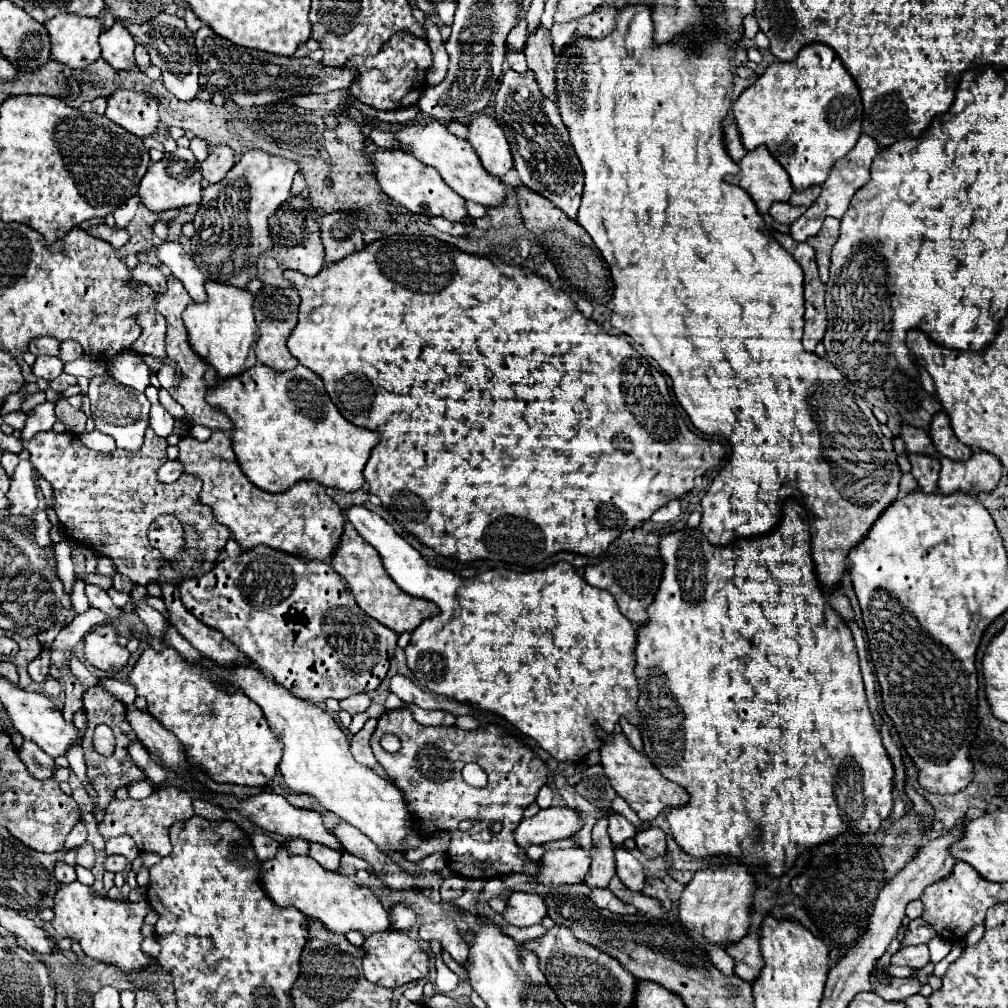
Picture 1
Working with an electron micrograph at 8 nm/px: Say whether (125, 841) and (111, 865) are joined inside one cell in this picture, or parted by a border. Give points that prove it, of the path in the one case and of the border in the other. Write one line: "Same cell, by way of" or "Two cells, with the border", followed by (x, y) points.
Two cells, with the border (107, 855), (123, 856), (126, 857), (126, 860), (129, 860), (131, 862)

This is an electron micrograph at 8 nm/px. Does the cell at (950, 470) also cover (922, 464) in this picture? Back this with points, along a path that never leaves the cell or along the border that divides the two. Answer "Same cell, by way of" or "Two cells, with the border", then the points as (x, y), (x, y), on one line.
Two cells, with the border (938, 492), (938, 482), (940, 477), (939, 473), (941, 470), (941, 457)

